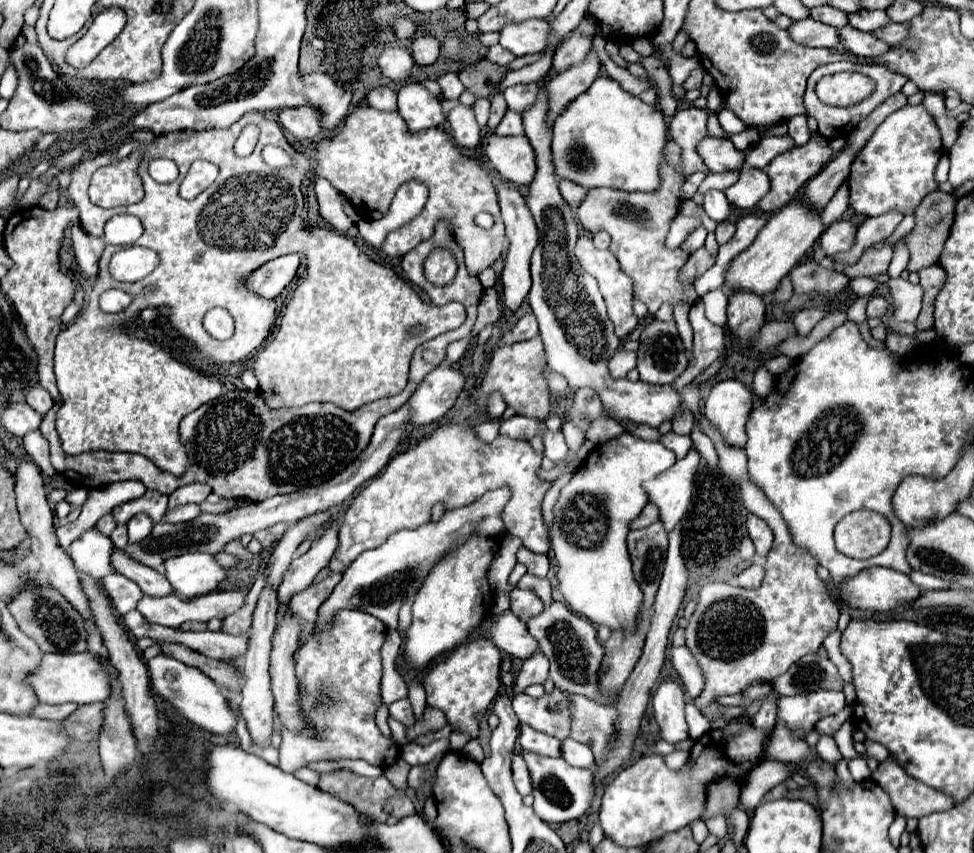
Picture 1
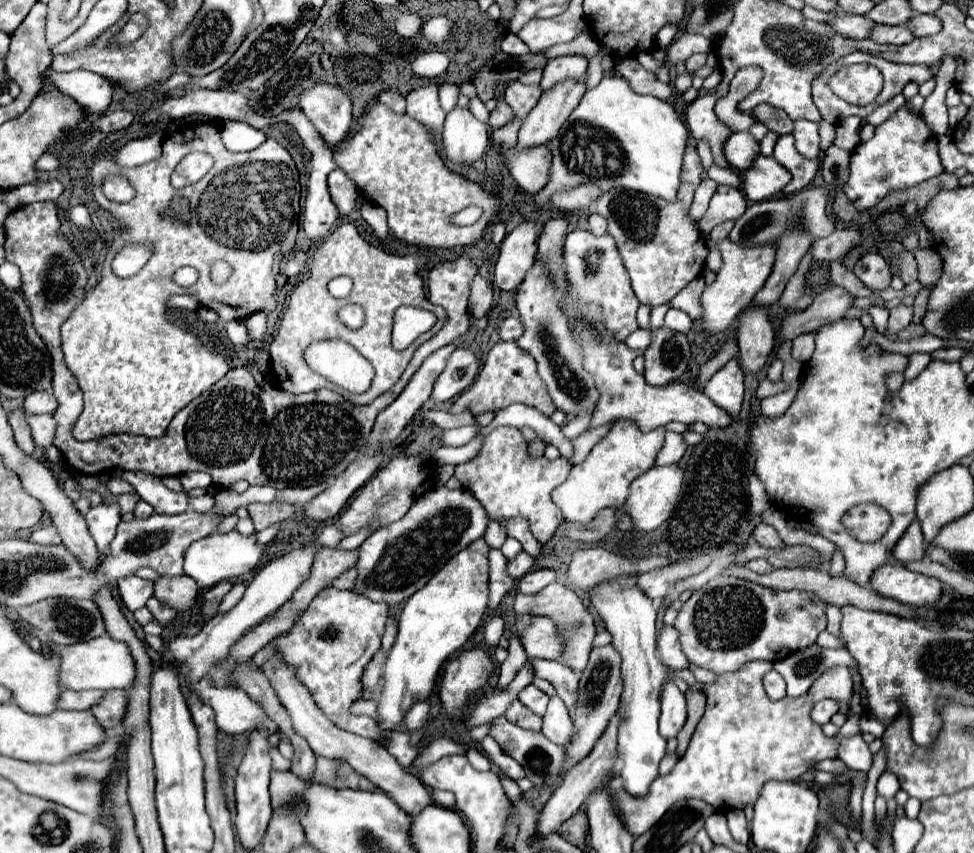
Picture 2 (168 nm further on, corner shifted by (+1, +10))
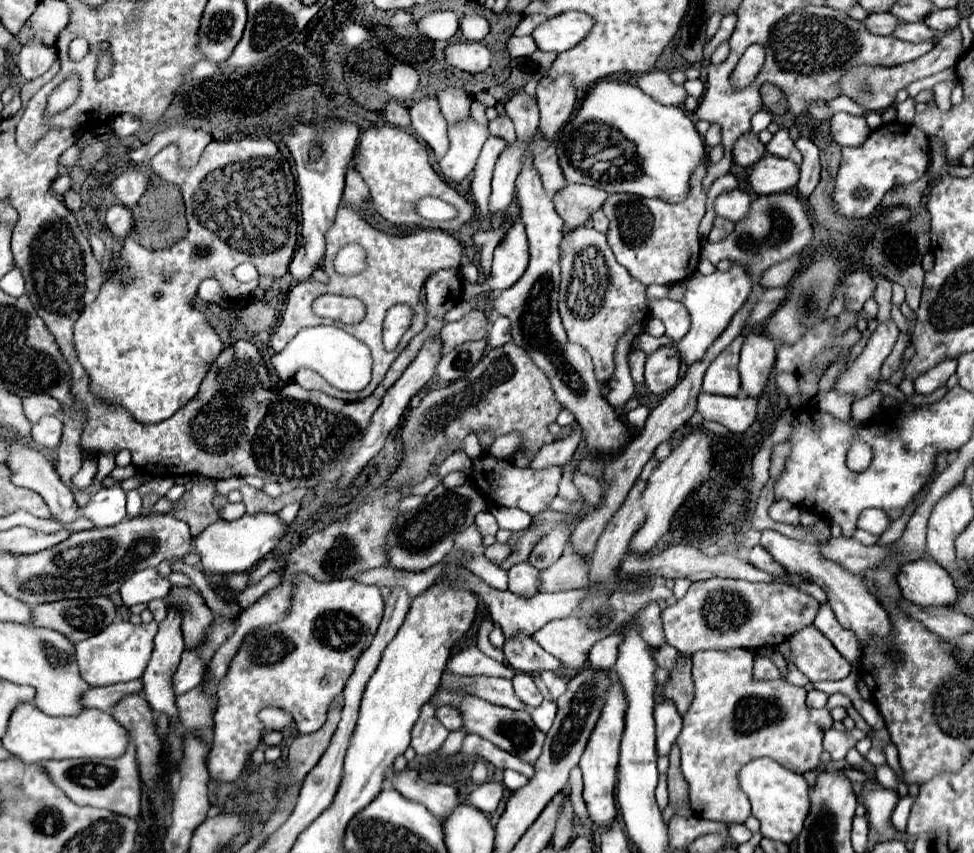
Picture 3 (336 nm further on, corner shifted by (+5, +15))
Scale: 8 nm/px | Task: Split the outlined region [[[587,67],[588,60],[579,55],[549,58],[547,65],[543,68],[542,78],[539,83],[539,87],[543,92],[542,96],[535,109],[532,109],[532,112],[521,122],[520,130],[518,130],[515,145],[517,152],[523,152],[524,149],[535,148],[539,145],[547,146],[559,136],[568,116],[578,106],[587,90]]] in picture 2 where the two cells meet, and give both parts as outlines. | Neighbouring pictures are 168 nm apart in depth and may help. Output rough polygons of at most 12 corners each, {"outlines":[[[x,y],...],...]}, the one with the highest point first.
{"outlines":[[[579,55],[549,58],[539,87],[581,81],[588,60]],[[586,78],[542,93],[521,122],[517,152],[559,136],[587,90]]]}

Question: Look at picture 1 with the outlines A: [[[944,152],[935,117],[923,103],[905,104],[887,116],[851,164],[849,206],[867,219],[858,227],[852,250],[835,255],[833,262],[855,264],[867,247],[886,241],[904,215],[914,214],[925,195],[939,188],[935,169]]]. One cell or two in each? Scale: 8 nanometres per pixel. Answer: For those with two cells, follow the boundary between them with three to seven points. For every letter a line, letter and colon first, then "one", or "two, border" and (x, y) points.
A: two, border (904, 214), (899, 210), (890, 209), (867, 218)

